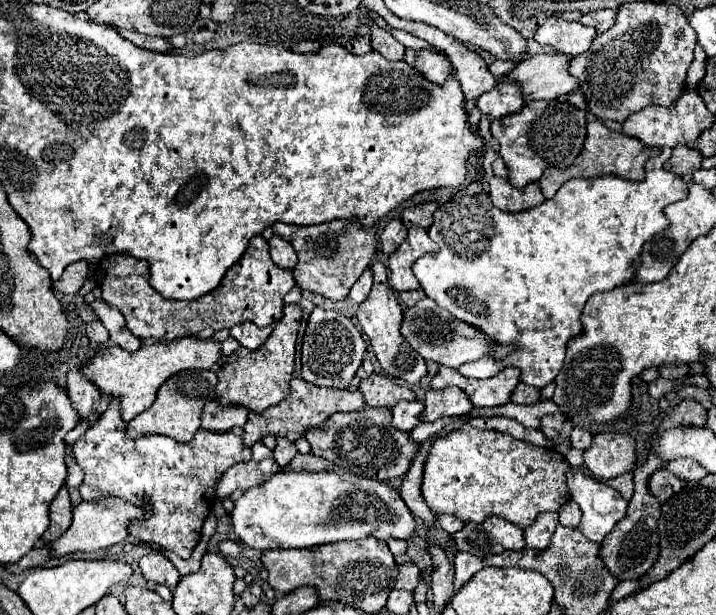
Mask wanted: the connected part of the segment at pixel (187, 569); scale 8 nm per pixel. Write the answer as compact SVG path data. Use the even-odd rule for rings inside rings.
M200 540L198 545L195 547L192 555L188 559L182 559L175 553L168 551L167 549L162 548L160 553L167 557L174 566L178 569L179 574L183 577L192 572L196 572L200 568L201 559L204 556L204 553L207 552L207 544L203 540Z

